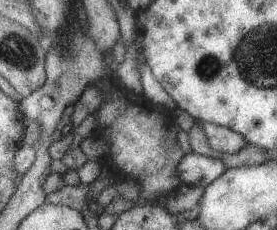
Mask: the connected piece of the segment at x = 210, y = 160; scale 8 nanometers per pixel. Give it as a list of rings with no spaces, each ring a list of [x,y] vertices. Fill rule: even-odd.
[[[187,153],[178,166],[180,179],[184,184],[207,188],[226,170],[225,165],[213,157]]]

